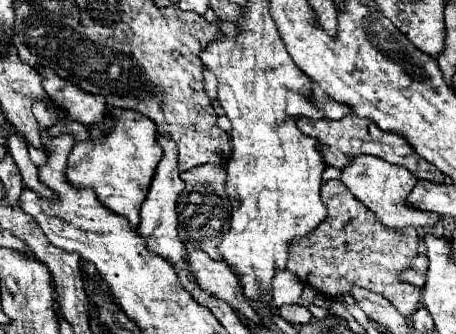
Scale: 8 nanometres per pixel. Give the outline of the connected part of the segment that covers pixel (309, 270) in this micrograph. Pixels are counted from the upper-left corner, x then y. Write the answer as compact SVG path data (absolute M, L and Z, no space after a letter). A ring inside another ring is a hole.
M339 179L323 183L321 199L327 207L327 217L311 231L311 235L307 235L307 239L299 239L299 243L291 247L287 269L291 269L305 285L315 285L319 293L329 299L343 297L353 285L361 285L385 295L401 315L409 317L421 301L421 289L401 283L397 273L407 269L417 255L419 239L415 227L403 227L399 231L383 227L383 223L379 223L379 219L357 201Z

